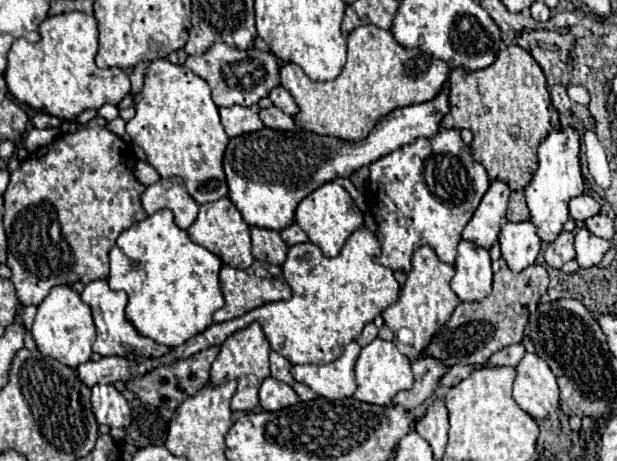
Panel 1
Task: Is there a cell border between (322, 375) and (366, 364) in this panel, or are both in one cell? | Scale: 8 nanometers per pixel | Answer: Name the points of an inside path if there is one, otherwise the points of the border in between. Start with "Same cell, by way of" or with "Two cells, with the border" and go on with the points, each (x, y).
Two cells, with the border (353, 397), (357, 388), (355, 379), (355, 365), (356, 360), (360, 355), (361, 347)

